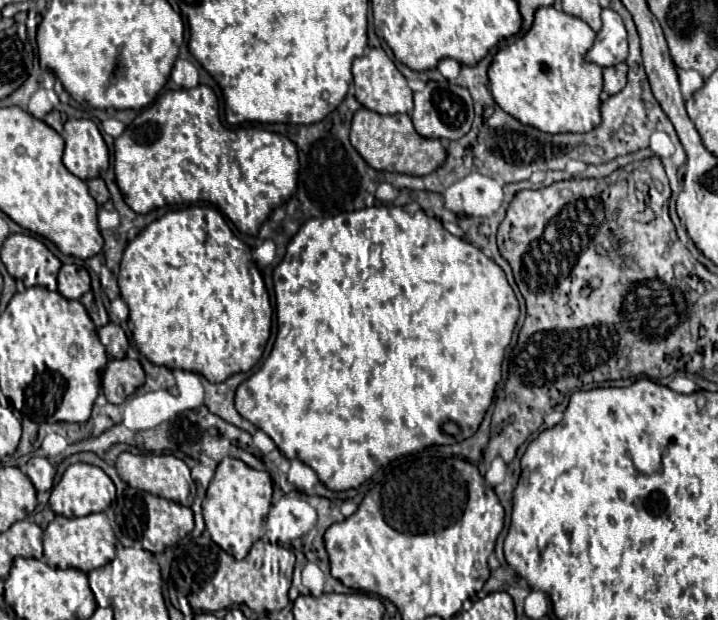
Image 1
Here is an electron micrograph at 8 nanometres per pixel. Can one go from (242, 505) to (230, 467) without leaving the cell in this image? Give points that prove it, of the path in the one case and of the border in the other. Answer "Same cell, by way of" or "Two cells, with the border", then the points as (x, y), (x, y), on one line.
Same cell, by way of (232, 503)

